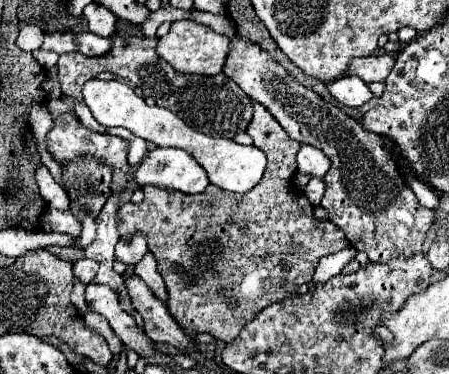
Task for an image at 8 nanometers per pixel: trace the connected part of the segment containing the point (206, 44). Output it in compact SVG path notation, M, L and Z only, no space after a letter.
M191 19L175 21L175 23L171 23L169 33L159 37L157 53L177 73L185 73L185 75L219 75L221 69L223 69L223 63L227 59L227 53L229 53L229 37L219 35L211 27L199 25Z

